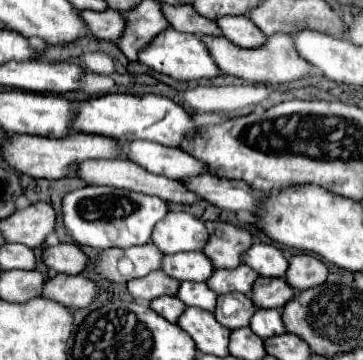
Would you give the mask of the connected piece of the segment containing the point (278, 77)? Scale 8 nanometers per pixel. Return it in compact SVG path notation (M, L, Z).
M275 34L267 40L265 46L255 48L255 50L239 48L239 46L231 44L231 40L227 40L227 38L211 38L211 36L205 38L205 36L201 36L201 40L207 44L211 56L215 58L215 62L223 70L223 74L231 74L231 76L237 76L237 78L243 78L249 82L257 82L257 84L265 84L265 86L277 86L277 84L303 80L305 76L315 72L315 68L299 56L299 52L295 50L293 38L289 34Z

